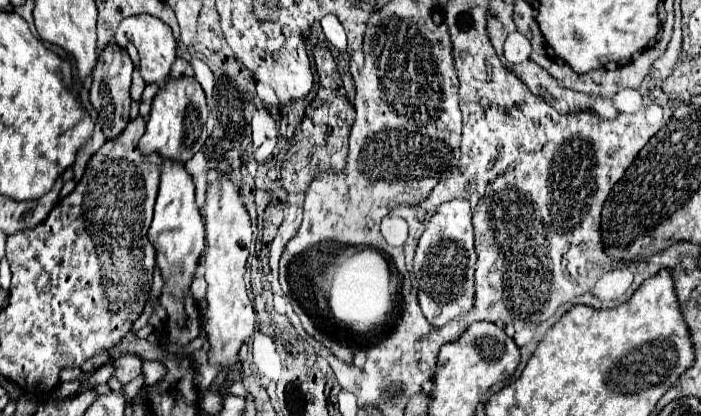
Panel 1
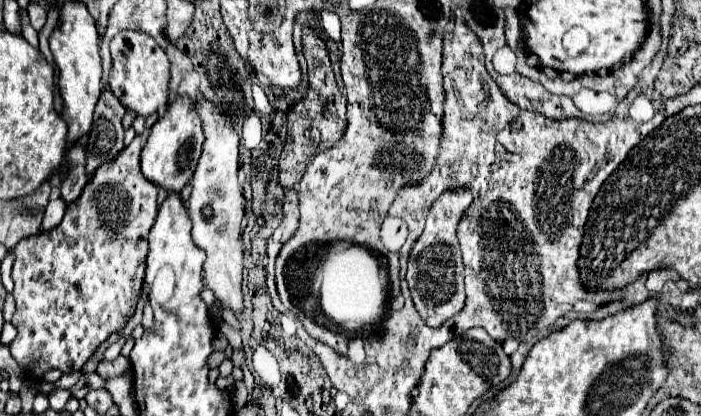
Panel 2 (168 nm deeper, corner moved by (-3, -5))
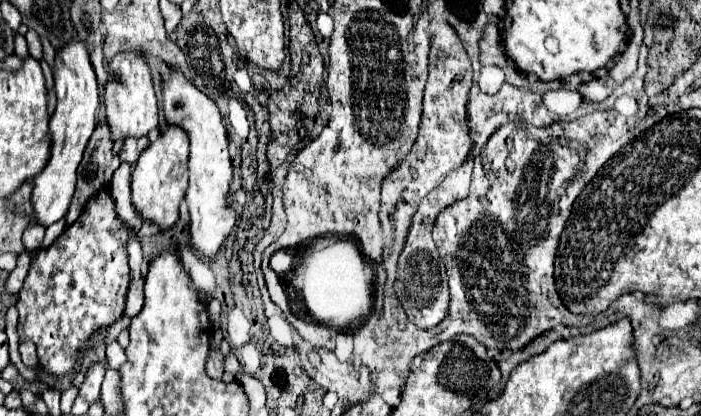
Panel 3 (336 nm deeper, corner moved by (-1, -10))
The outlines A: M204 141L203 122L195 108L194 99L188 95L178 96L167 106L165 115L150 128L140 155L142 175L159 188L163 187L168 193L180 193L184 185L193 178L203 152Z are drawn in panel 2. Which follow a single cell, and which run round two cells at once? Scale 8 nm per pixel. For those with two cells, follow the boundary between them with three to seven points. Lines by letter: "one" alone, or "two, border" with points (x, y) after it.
A: one

